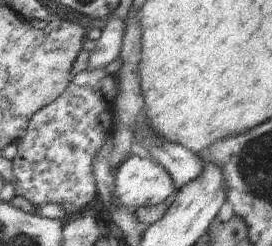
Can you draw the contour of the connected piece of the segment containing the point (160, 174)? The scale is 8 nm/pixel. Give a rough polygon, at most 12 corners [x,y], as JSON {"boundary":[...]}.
{"boundary":[[129,156],[115,170],[115,203],[134,212],[178,190],[152,157]]}

